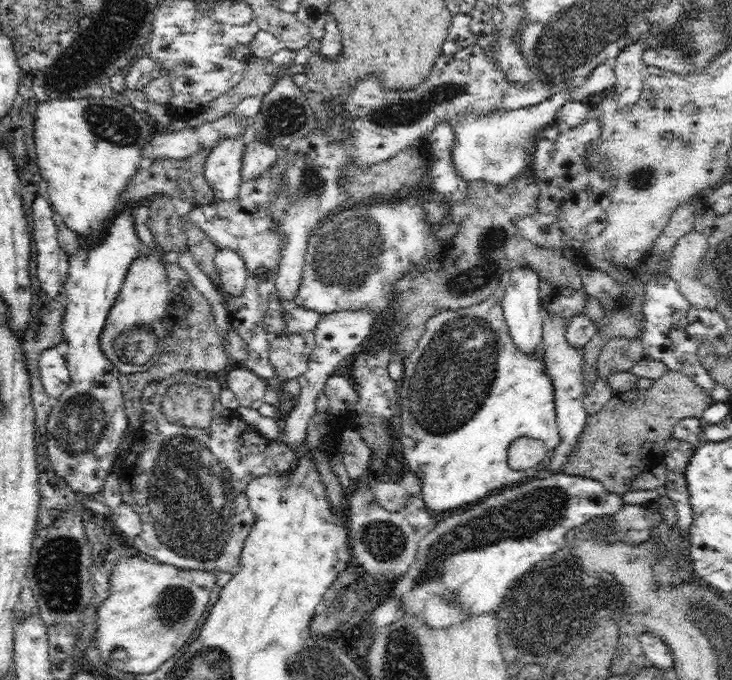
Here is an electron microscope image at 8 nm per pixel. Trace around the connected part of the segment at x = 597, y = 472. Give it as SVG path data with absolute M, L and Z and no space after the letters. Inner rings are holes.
M672 368L654 380L648 389L616 391L600 412L587 416L562 473L597 480L607 491L623 495L631 490L629 479L633 472L663 462L666 443L678 421L701 418L713 402L713 398L687 374Z

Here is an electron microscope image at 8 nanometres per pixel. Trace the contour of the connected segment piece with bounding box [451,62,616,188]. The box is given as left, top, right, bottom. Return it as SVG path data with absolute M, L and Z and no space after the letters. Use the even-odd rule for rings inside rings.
M610 62L596 66L582 85L560 88L556 99L546 99L538 104L516 110L490 111L485 115L466 113L453 126L456 131L451 148L452 164L468 181L481 181L494 186L508 186L526 168L531 166L538 132L556 121L559 108L569 101L583 101L590 94L611 90L616 77Z

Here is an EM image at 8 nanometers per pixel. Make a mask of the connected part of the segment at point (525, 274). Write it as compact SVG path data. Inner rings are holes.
M514 268L501 300L503 315L514 340L513 343L526 355L538 353L543 340L543 317L541 315L543 307L540 305L540 296L538 295L540 281L538 273L530 268Z

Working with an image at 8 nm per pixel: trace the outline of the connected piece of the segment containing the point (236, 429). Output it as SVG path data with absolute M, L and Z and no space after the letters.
M195 376L192 382L210 387L214 395L213 419L206 427L204 442L190 438L187 426L167 420L162 414L160 400L168 385L163 383L162 390L158 385L160 381L150 381L141 398L143 413L140 420L143 423L138 428L129 430L132 431L132 447L129 454L125 455L124 464L118 472L121 495L123 502L129 504L141 520L141 531L133 538L133 546L138 555L149 554L159 563L172 565L180 570L206 570L215 573L235 571L240 562L244 540L248 538L256 518L249 508L247 484L252 479L265 475L288 475L295 468L297 451L280 442L278 438L268 439L258 431L247 428L237 409L222 406L218 397L222 388L218 381L212 383L204 379L204 376Z

